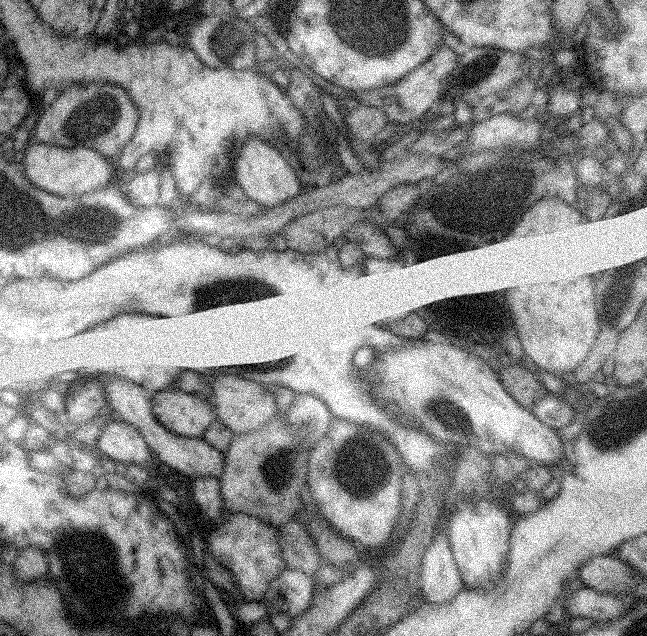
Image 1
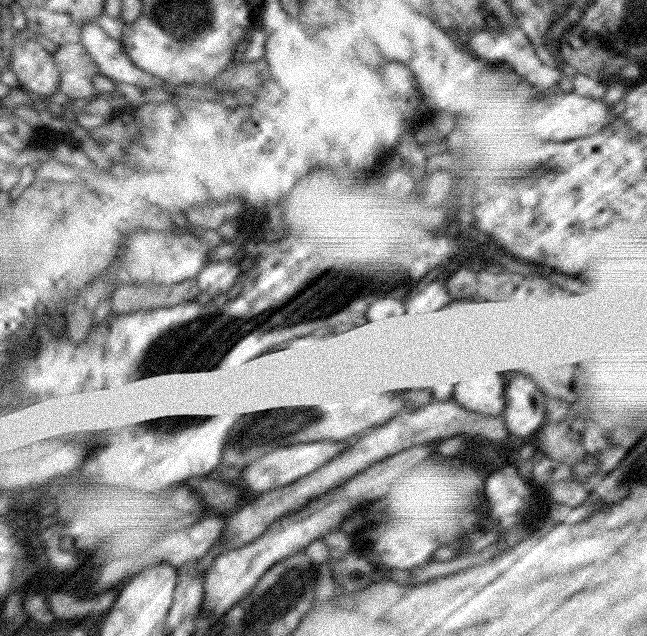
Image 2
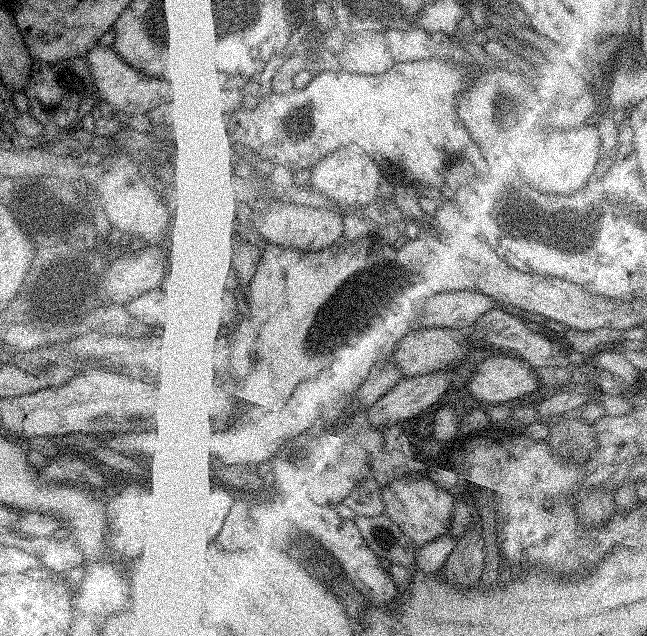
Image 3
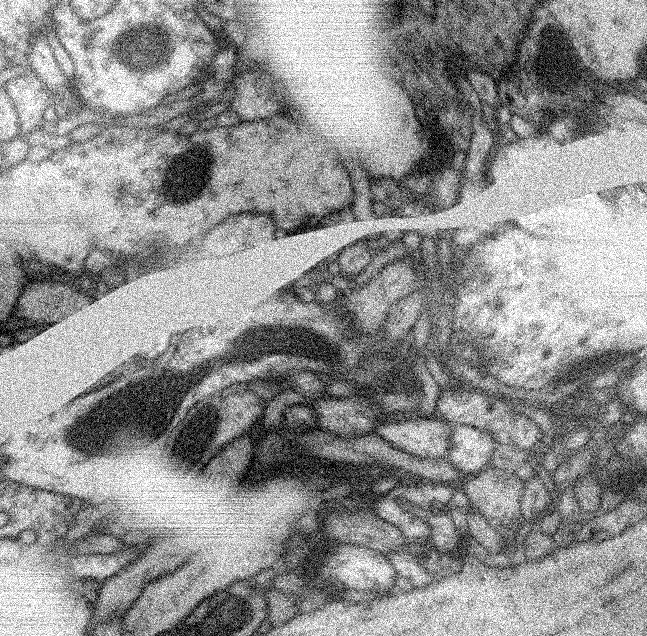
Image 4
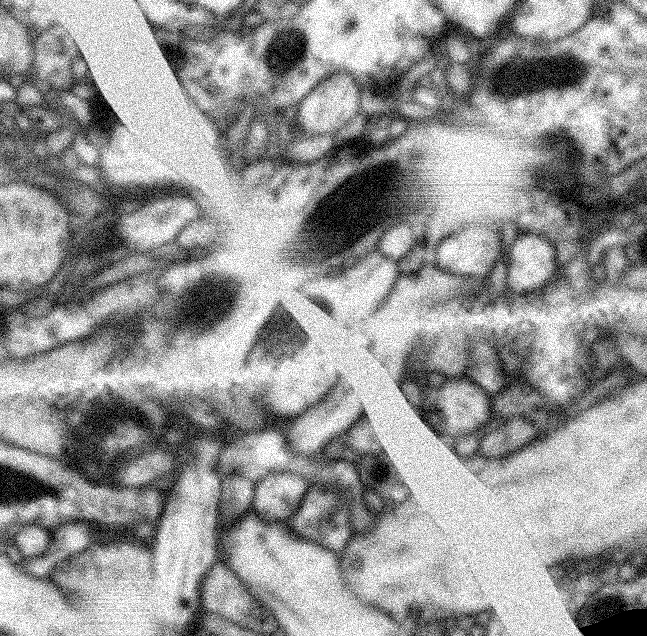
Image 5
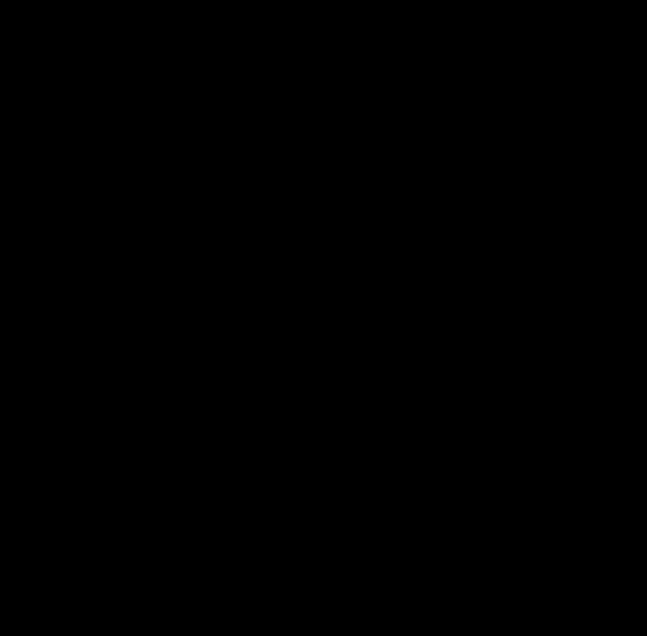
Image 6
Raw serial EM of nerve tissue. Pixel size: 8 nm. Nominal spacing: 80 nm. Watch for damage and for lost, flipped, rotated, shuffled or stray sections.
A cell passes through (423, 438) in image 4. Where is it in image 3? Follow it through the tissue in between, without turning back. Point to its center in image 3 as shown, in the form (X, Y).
(422, 351)

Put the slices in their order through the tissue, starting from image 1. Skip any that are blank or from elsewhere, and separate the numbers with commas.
1, 3, 5, 2, 4

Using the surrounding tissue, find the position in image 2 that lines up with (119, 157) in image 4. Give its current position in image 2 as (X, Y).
(186, 118)

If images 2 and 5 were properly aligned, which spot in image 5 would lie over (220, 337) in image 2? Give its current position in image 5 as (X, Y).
(229, 287)

